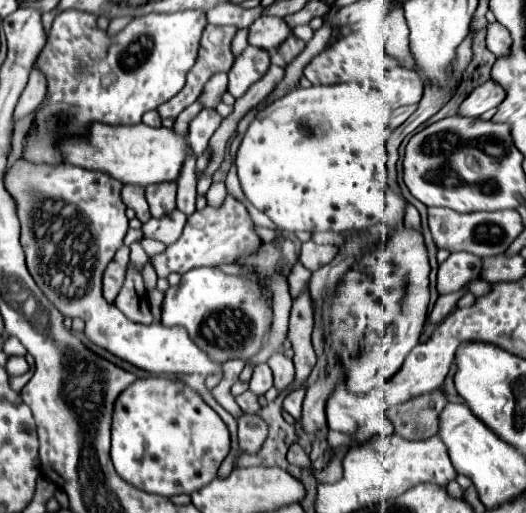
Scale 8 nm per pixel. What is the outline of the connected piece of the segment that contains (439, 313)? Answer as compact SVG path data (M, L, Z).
M463 288L463 290L459 290L459 292L453 292L453 294L443 294L443 296L439 296L439 300L437 300L437 304L435 304L435 308L433 308L431 316L429 316L429 322L431 322L431 324L439 324L439 322L455 308L457 300L459 300L463 294L467 294L467 288Z

